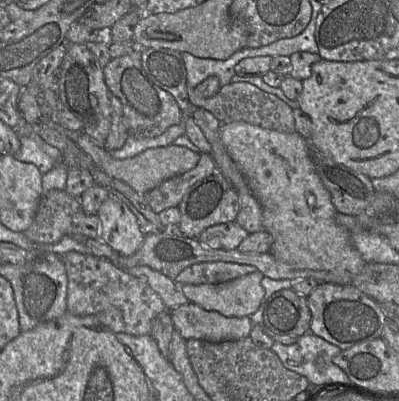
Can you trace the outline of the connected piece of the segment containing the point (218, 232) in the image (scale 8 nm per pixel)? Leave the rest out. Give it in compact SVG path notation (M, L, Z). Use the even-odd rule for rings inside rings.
M227 222L205 229L198 241L211 249L234 250L249 235L238 223Z

